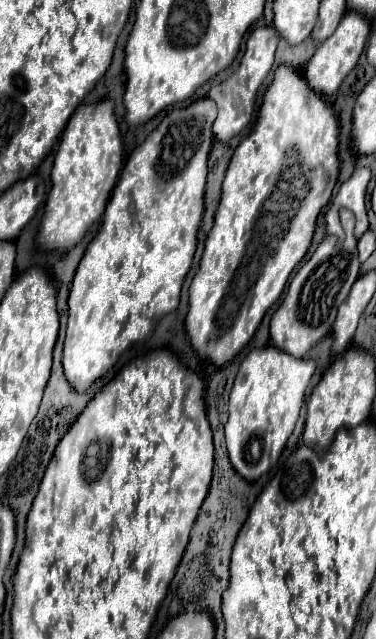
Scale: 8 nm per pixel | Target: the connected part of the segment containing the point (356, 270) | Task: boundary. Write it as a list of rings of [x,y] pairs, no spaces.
[[[342,212],[342,226],[346,226],[346,238],[338,242],[338,238],[326,236],[322,244],[316,248],[312,258],[298,270],[292,278],[282,306],[270,320],[270,340],[276,348],[292,354],[294,358],[302,358],[312,346],[316,346],[332,328],[338,306],[350,294],[352,284],[360,276],[360,262],[356,250],[354,236],[354,220],[352,214]]]

